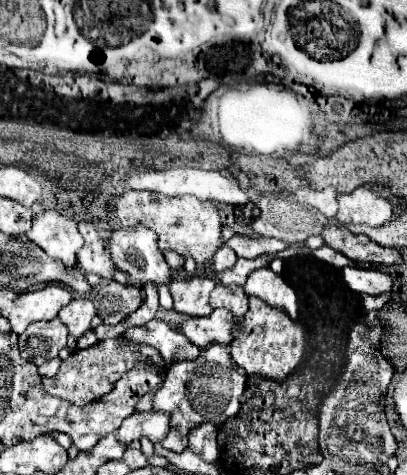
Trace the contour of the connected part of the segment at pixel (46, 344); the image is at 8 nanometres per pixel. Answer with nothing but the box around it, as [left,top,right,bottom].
[18,318,66,366]

